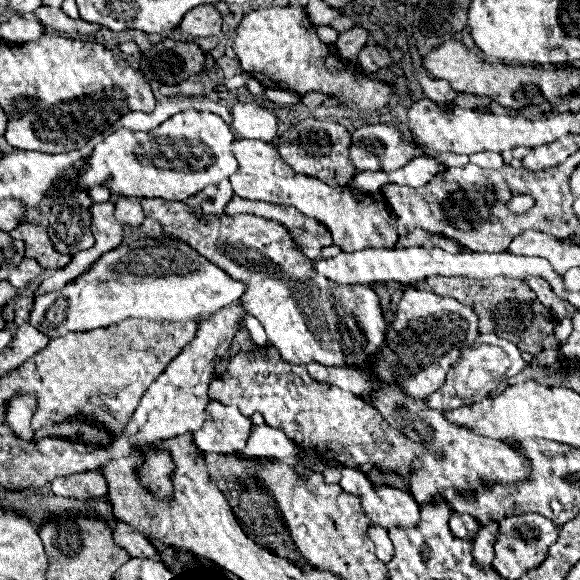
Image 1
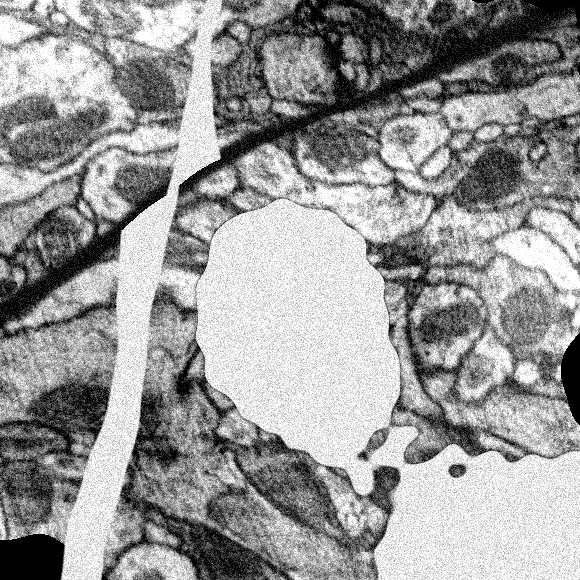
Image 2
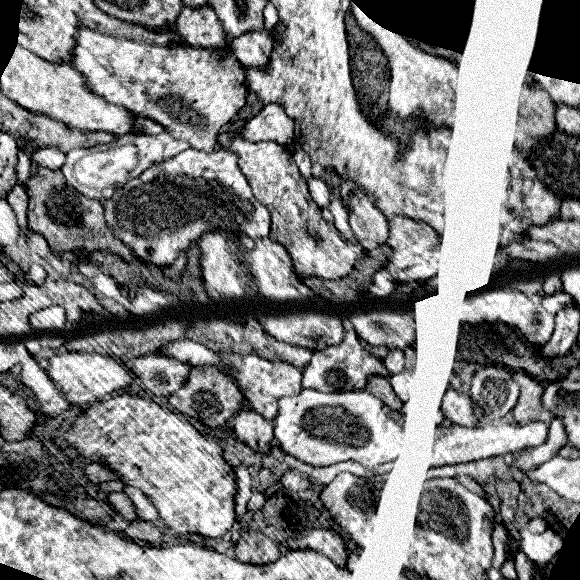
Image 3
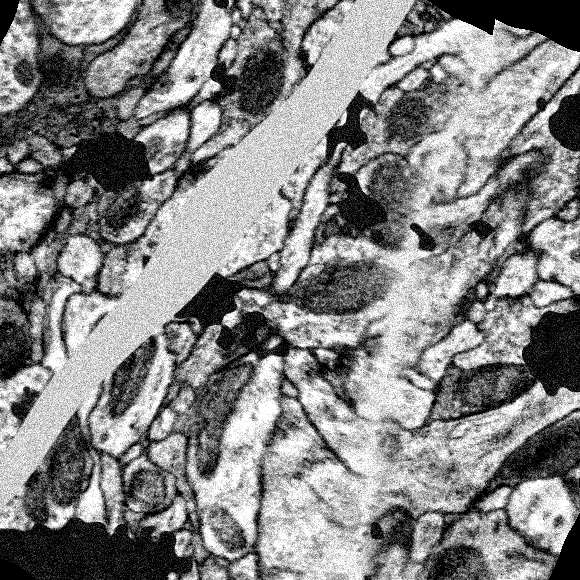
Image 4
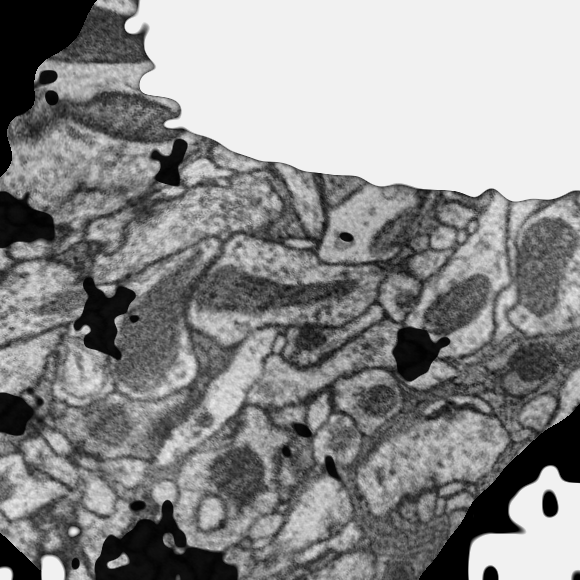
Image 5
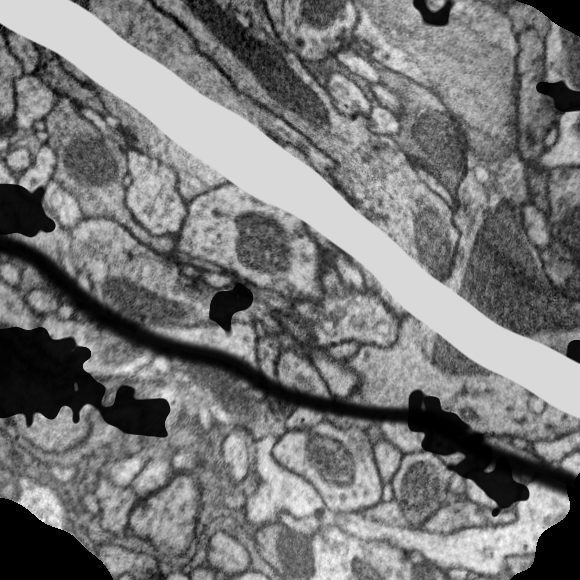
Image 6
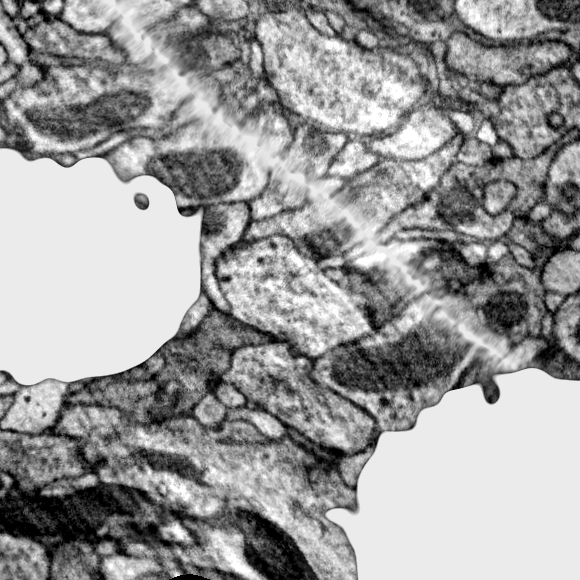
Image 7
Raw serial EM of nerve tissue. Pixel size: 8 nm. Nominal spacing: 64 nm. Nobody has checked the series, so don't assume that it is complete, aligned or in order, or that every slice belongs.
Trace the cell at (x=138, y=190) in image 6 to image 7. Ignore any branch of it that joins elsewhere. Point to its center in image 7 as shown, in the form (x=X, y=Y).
(x=403, y=376)

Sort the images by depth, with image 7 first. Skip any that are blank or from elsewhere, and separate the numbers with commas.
7, 3, 5, 1, 4, 2, 6

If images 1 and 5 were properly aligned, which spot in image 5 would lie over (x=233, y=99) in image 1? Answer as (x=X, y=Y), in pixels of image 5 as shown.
(x=464, y=378)

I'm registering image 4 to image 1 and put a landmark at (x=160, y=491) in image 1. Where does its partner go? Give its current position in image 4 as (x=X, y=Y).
(x=452, y=468)

